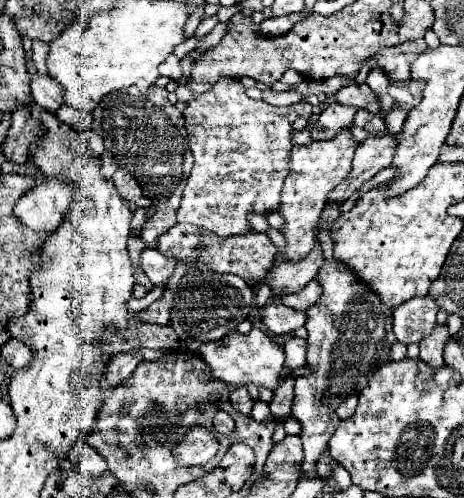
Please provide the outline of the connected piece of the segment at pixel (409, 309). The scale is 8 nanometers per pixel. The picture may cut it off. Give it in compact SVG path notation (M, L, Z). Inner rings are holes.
M422 296L416 300L408 300L408 304L400 304L400 308L392 312L392 328L396 340L404 344L420 342L432 332L438 310L440 306L432 296Z

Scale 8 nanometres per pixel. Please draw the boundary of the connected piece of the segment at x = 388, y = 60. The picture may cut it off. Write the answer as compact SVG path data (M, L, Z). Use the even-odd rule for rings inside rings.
M424 40L414 42L402 42L392 48L384 48L378 54L374 54L374 62L370 68L382 70L390 80L408 80L408 72L412 66L412 60L420 56L420 52L426 50Z

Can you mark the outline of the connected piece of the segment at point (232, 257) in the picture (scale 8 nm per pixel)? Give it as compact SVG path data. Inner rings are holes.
M176 224L164 236L160 236L158 252L164 252L166 256L174 256L176 260L188 260L190 266L194 264L200 270L206 268L206 270L214 270L220 274L244 276L244 280L248 280L248 284L250 284L254 278L262 280L266 276L266 272L272 268L276 246L270 242L270 238L264 232L256 232L252 228L240 236L222 238L216 234L198 230L192 224Z

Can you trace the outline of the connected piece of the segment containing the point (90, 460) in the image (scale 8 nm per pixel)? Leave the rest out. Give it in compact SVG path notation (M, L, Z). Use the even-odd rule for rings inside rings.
M78 442L74 444L70 450L68 450L68 456L66 456L74 466L78 466L82 472L88 472L88 474L102 474L108 466L106 466L106 460L88 444L88 442Z

